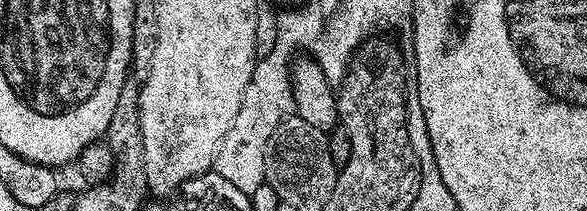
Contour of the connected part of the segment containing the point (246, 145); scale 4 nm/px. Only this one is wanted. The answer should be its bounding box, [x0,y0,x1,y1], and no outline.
[213,33,295,194]

